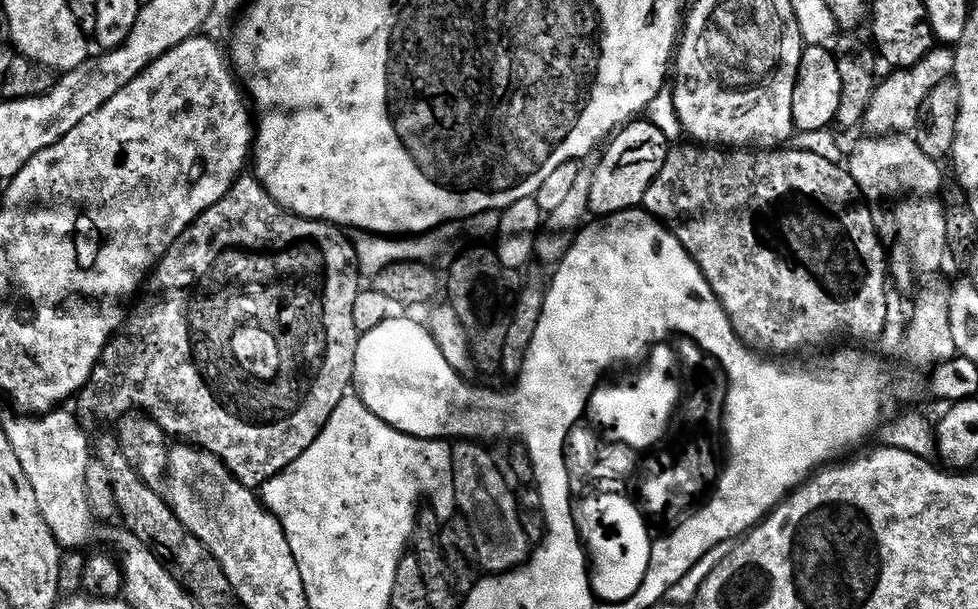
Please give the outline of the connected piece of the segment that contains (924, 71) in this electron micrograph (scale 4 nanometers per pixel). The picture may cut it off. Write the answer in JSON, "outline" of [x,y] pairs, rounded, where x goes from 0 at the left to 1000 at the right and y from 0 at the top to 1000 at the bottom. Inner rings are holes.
{"outline":[[[959,79],[951,85],[935,110],[915,120],[916,125],[910,135],[910,154],[906,154],[902,138],[897,140],[883,182],[884,210],[887,207],[891,215],[890,220],[894,223],[933,212],[939,200],[939,187],[947,161],[965,136],[967,128],[972,126],[975,100],[976,87],[972,80]]]}

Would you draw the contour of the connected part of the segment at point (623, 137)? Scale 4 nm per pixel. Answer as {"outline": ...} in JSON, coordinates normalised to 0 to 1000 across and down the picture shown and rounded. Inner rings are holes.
{"outline":[[[647,200],[637,205],[621,232],[617,245],[618,258],[605,289],[605,304],[599,314],[600,346],[609,355],[626,355],[629,348],[638,348],[641,342],[653,343],[658,333],[661,312],[677,279],[679,261],[685,248],[684,232],[677,213],[666,200]]]}

